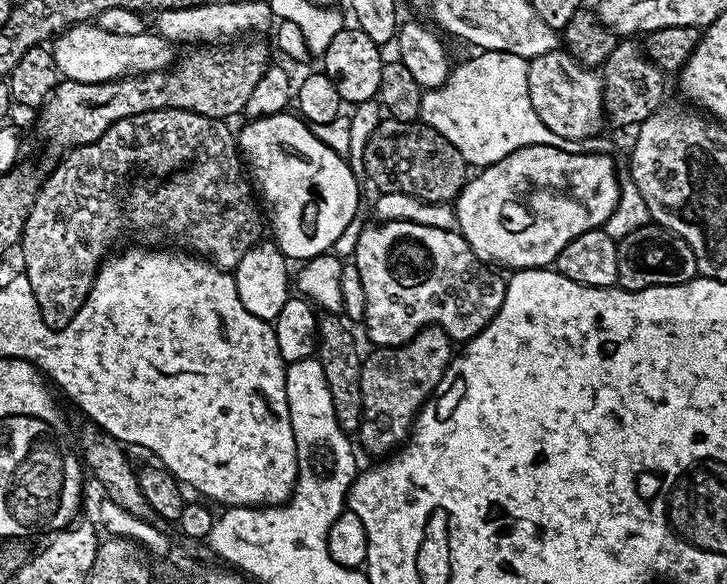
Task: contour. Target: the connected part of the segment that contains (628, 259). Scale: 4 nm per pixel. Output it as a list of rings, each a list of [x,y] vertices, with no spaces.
[[[649,222],[634,234],[616,241],[618,250],[618,278],[616,284],[628,292],[646,290],[654,286],[678,286],[697,279],[694,250],[678,234],[669,228],[662,228],[655,222]]]

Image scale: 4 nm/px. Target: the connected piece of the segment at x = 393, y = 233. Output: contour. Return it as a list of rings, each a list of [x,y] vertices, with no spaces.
[[[409,220],[371,222],[356,240],[354,263],[362,274],[366,290],[366,310],[362,321],[377,348],[397,348],[415,338],[423,328],[442,327],[454,342],[472,340],[498,314],[508,289],[505,277],[495,267],[479,260],[474,250],[456,230],[438,230]]]

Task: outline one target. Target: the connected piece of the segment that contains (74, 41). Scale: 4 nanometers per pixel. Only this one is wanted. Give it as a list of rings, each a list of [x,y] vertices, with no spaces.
[[[85,22],[71,25],[61,32],[55,37],[51,50],[63,79],[97,84],[130,76],[147,76],[149,72],[165,71],[173,63],[174,45],[171,40],[152,30],[131,35],[114,34],[97,27],[95,23]]]

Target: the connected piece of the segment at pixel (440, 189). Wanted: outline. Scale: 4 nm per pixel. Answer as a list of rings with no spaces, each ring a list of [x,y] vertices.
[[[381,119],[366,142],[362,163],[380,192],[410,194],[435,204],[455,201],[470,179],[470,166],[457,148],[438,130],[416,120]]]

